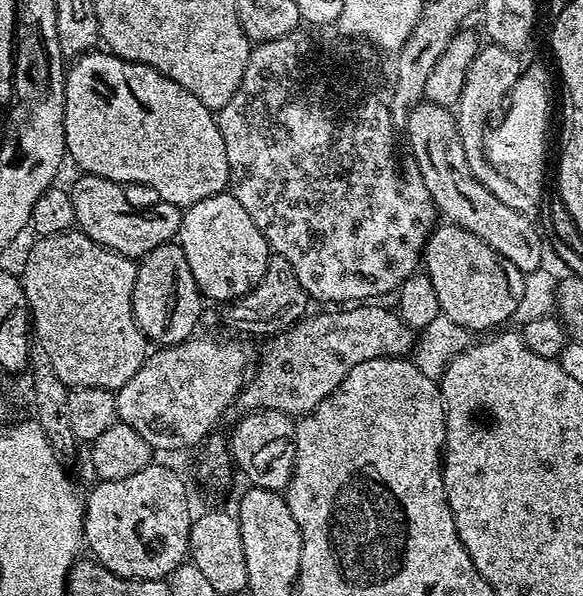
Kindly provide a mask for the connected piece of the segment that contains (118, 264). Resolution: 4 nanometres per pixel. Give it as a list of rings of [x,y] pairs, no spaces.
[[[78,229],[65,233],[44,235],[27,251],[21,278],[25,297],[31,306],[33,335],[45,345],[54,373],[66,387],[100,387],[106,391],[118,391],[147,359],[149,340],[133,317],[133,285],[137,281],[136,260],[125,257],[108,247],[97,245]]]

